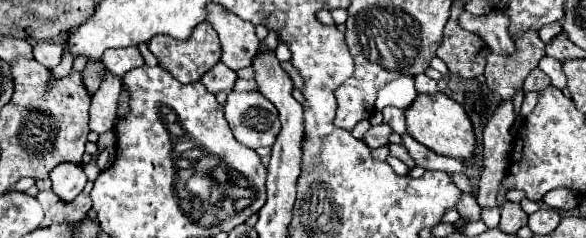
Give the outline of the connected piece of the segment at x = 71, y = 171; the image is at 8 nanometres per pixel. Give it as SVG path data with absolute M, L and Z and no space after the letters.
M61 163L57 165L51 173L49 179L53 181L53 191L63 199L63 201L73 201L85 187L87 177L81 169L81 165L75 163Z

